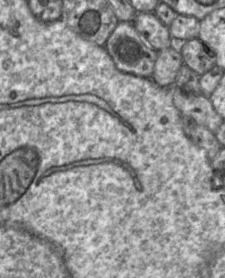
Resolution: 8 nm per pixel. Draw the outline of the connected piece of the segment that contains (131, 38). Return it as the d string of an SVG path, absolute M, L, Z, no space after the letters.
M118 22L104 48L118 70L151 78L158 51L143 41L132 22Z

